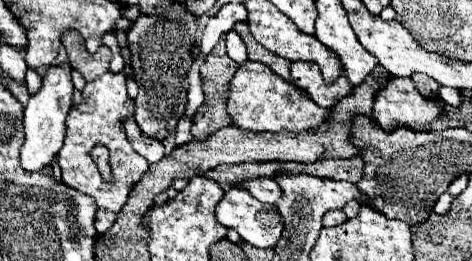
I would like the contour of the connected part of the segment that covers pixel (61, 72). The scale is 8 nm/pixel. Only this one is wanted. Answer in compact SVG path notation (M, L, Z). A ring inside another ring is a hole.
M49 66L43 86L37 94L29 98L29 104L23 114L23 130L25 142L21 146L21 168L25 172L39 172L53 164L55 156L59 154L63 140L65 140L65 118L71 108L71 68L69 66Z

